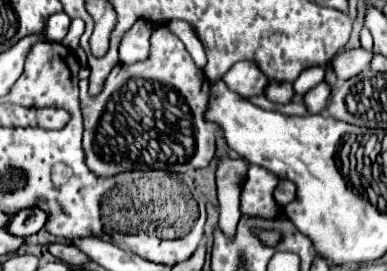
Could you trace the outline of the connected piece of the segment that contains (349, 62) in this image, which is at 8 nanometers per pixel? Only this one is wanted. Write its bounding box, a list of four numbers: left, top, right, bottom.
[331,49,371,81]

